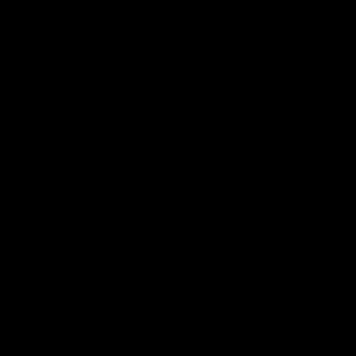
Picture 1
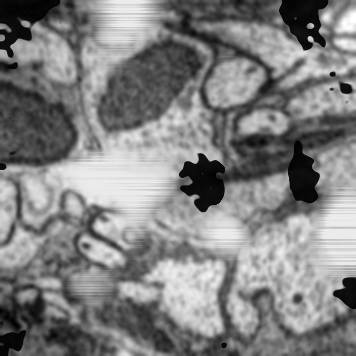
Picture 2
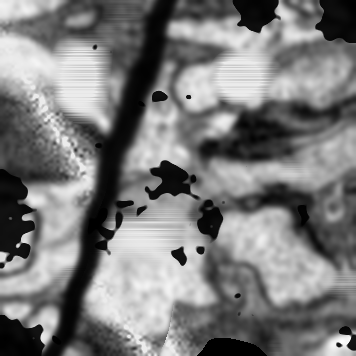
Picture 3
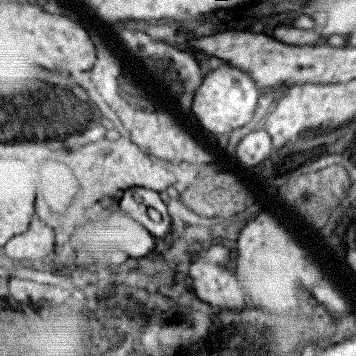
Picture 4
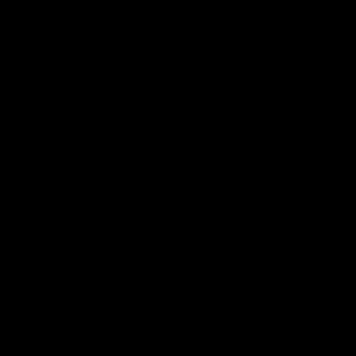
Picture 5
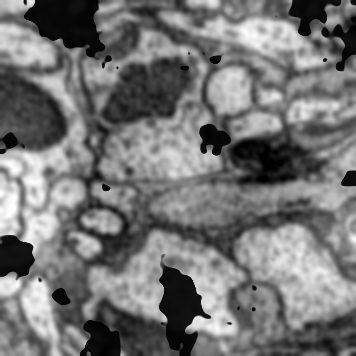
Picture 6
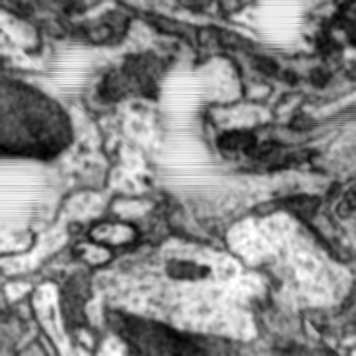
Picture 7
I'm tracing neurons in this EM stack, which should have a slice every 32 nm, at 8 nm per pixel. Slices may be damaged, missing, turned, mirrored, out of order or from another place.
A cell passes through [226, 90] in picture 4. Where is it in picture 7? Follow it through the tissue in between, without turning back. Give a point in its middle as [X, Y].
[217, 81]

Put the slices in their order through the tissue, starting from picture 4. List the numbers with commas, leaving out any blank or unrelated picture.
4, 2, 3, 6, 7

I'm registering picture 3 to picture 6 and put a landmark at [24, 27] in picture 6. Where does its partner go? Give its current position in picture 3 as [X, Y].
[20, 37]

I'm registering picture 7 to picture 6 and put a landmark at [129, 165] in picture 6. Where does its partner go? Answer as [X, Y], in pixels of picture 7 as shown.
[146, 175]

